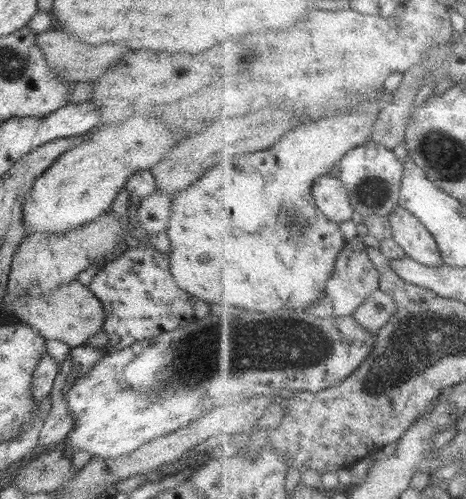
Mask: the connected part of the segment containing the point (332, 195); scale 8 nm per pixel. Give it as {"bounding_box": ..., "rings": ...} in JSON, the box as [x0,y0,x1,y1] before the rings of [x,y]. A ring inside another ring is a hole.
{"bounding_box":[314,174,356,223],"rings":[[[338,174],[327,175],[316,182],[314,187],[316,202],[329,216],[329,219],[337,223],[351,221],[355,217],[356,208],[353,207],[352,196],[348,187]]]}

